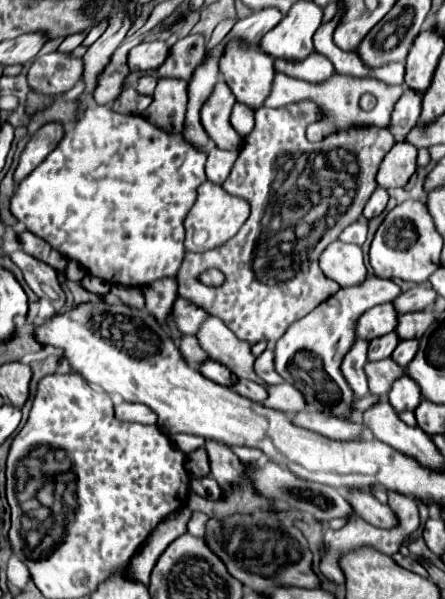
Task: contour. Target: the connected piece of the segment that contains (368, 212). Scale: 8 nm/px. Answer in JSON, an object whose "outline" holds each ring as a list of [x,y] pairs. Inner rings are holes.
{"outline":[[[376,188],[376,192],[370,196],[370,200],[364,208],[364,218],[370,220],[370,218],[378,216],[380,212],[384,212],[386,204],[388,204],[388,192],[384,188]]]}

